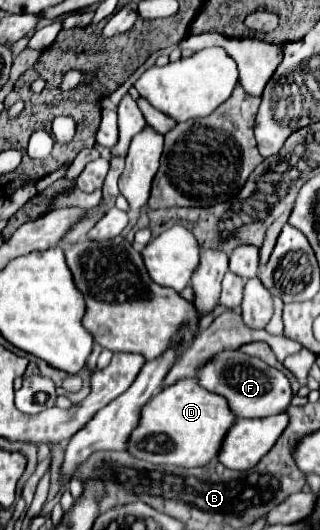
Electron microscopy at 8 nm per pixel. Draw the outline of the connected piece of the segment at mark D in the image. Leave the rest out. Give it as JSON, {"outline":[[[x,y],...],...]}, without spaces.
{"outline":[[[199,377],[181,379],[179,383],[153,395],[141,411],[141,423],[129,439],[129,453],[137,459],[147,459],[155,465],[175,465],[175,467],[203,467],[215,461],[227,431],[235,423],[235,413],[231,411],[223,395],[215,395],[199,385]]]}

